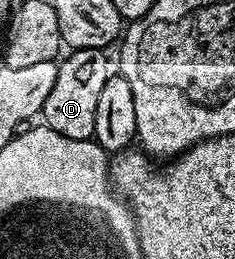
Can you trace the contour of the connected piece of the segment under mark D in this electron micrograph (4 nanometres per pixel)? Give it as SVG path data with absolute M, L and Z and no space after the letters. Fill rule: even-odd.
M75 49L60 58L55 85L51 87L51 95L47 95L43 110L44 124L59 131L59 135L67 135L67 139L80 141L92 138L95 131L95 107L99 104L103 83L107 83L111 75L109 61L105 56L107 53L103 49Z

